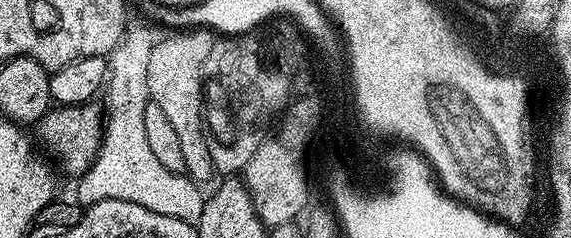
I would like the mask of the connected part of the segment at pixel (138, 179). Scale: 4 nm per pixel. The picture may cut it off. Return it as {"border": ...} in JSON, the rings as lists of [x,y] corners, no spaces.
{"border":[[[139,18],[139,21],[128,23],[123,34],[123,40],[109,57],[109,75],[105,85],[105,123],[103,125],[103,139],[99,141],[99,153],[91,163],[91,169],[78,177],[78,203],[90,206],[102,200],[120,200],[121,202],[137,202],[137,206],[145,206],[145,210],[153,210],[153,214],[169,214],[169,218],[181,218],[197,222],[201,218],[205,201],[205,193],[200,185],[190,176],[182,172],[170,172],[161,166],[161,161],[153,154],[145,135],[145,106],[151,103],[149,90],[149,58],[153,55],[153,46],[161,38],[161,32],[154,23]]]}

